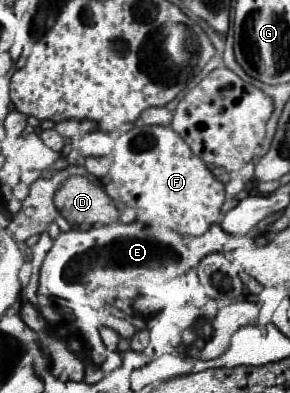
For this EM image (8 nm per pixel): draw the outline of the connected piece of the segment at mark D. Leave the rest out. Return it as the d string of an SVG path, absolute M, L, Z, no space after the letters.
M69 177L55 193L55 207L71 225L95 225L119 221L119 209L105 193L87 177Z

